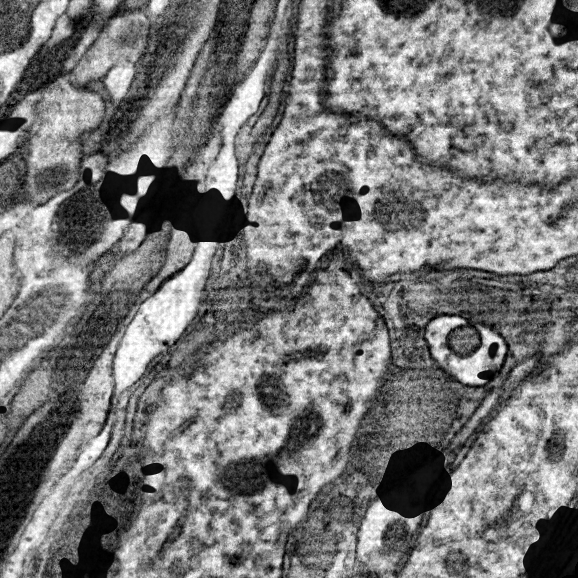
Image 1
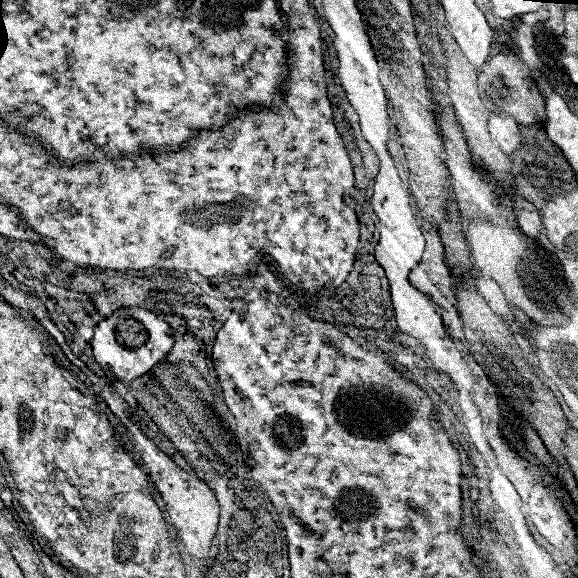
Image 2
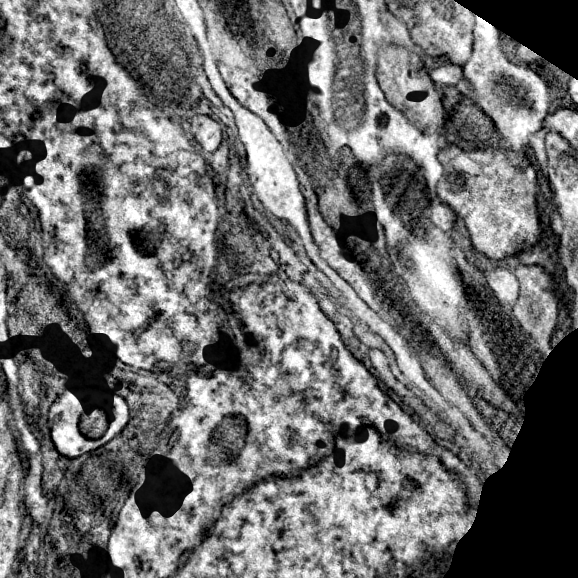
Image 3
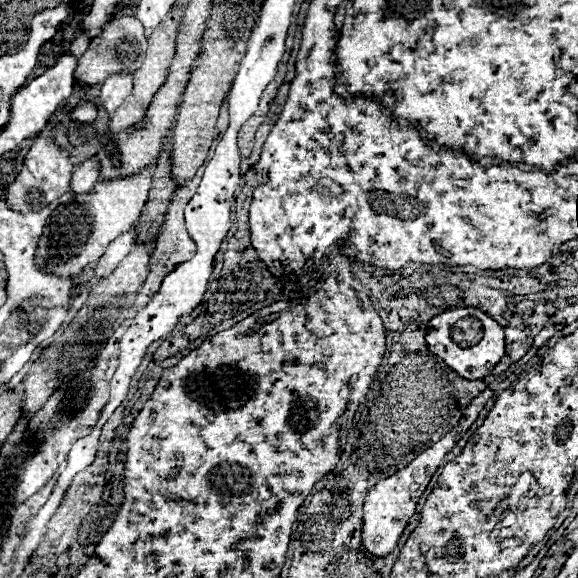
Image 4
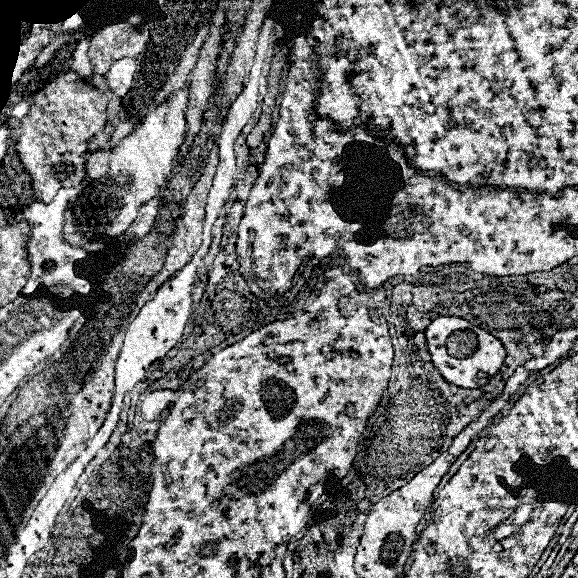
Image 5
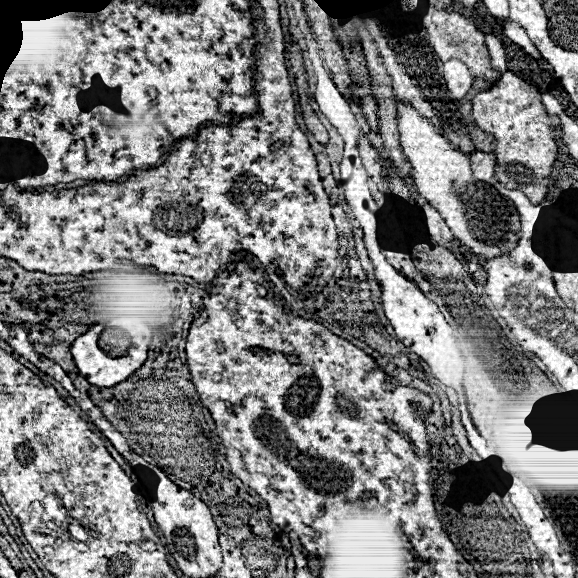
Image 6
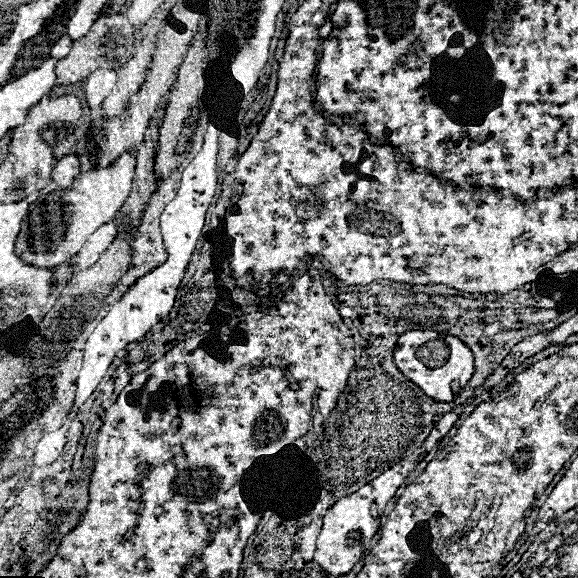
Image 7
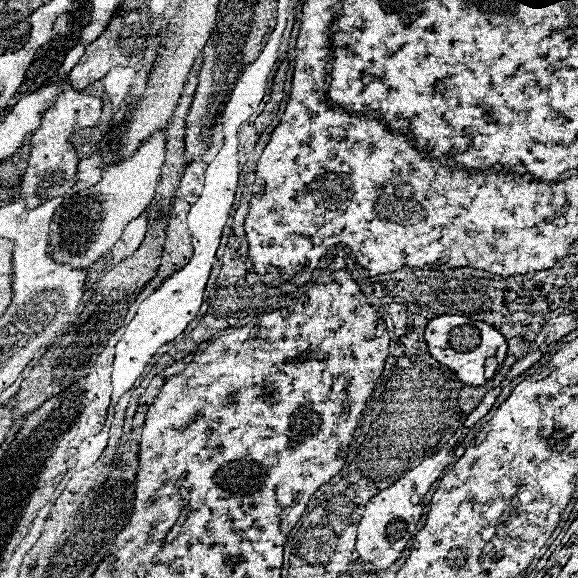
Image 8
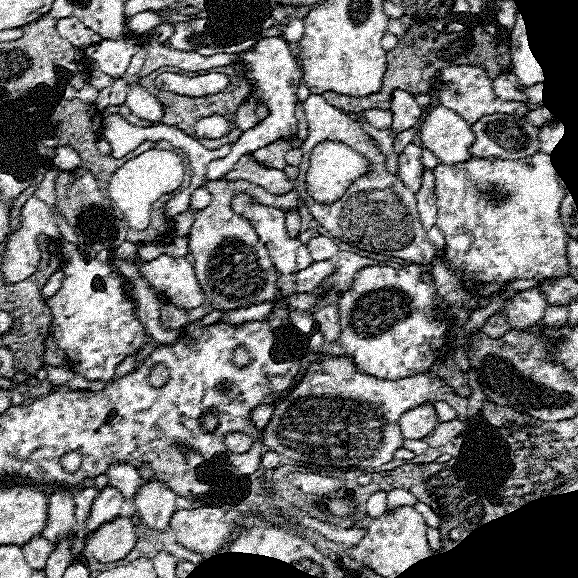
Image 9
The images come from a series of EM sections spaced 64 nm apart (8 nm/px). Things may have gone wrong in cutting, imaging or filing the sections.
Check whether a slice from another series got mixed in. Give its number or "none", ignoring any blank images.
9

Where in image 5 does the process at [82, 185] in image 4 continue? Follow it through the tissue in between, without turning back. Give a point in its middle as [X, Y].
[98, 162]

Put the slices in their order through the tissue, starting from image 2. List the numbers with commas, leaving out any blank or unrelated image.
2, 4, 7, 8, 1, 6, 5, 3

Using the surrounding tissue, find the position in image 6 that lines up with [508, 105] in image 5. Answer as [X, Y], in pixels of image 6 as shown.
[69, 105]

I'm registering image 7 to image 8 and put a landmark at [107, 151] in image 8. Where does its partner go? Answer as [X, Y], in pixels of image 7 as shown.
[86, 150]

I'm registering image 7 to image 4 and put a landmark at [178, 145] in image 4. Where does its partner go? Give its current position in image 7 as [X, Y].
[157, 148]

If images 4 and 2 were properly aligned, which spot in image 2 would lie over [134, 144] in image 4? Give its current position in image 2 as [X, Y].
[480, 180]

